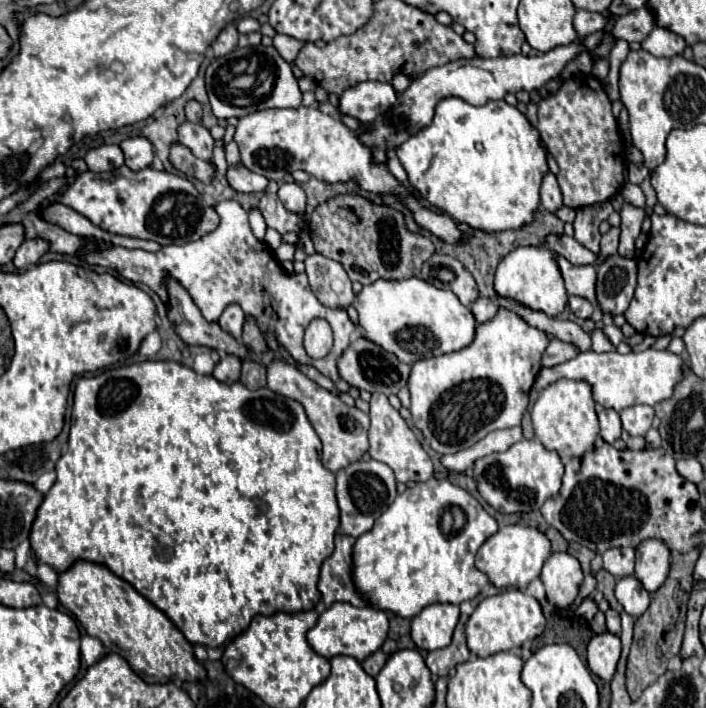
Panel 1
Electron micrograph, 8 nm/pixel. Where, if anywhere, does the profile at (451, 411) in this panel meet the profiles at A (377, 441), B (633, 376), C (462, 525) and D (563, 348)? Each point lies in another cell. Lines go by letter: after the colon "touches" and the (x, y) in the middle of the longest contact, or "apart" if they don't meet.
A: touches (413, 427)
B: touches (534, 376)
C: apart
D: touches (543, 351)

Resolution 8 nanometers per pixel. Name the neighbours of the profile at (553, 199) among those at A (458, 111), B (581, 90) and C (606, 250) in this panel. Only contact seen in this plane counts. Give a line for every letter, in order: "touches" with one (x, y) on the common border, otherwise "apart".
A: touches (540, 186)
B: touches (559, 190)
C: apart

